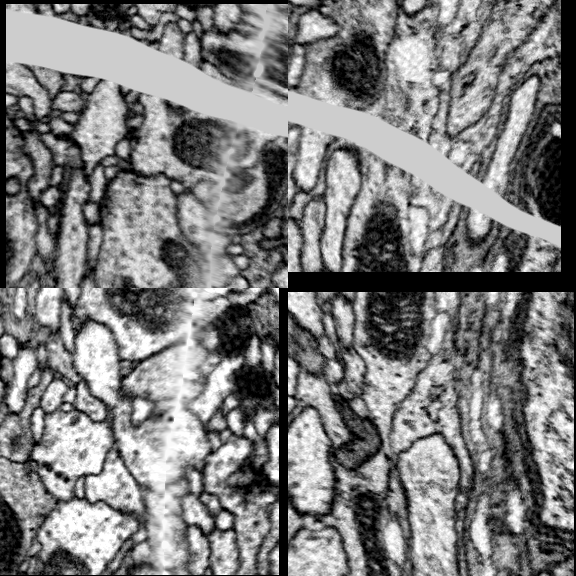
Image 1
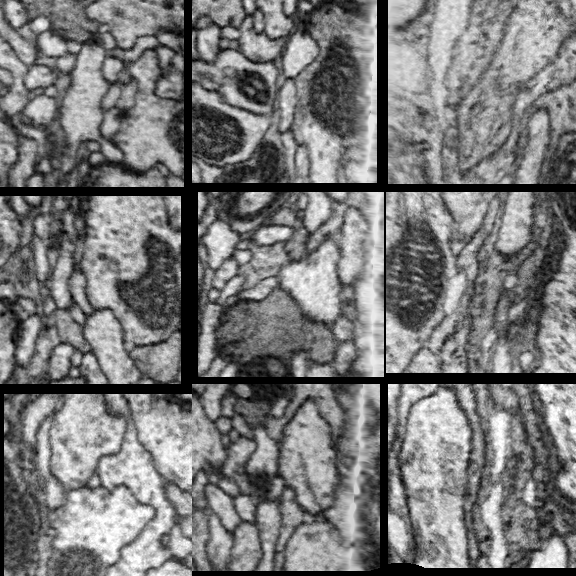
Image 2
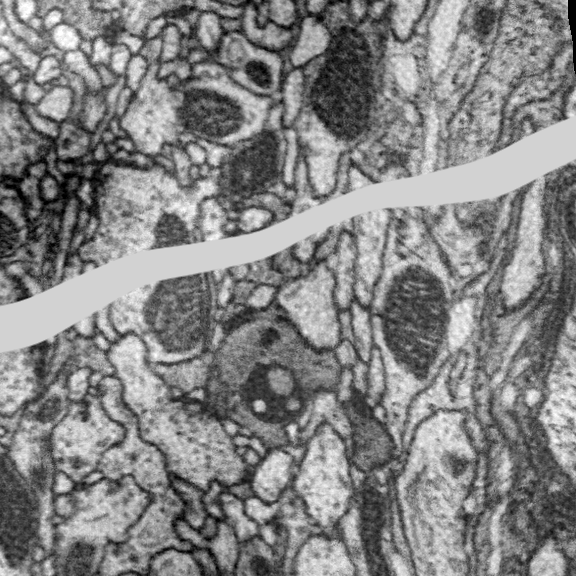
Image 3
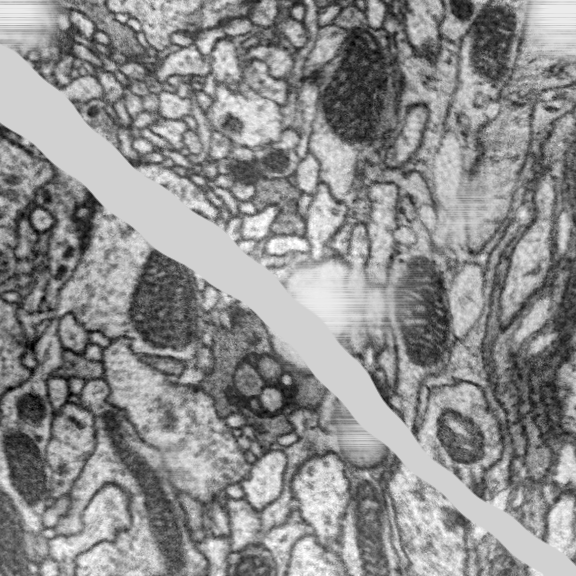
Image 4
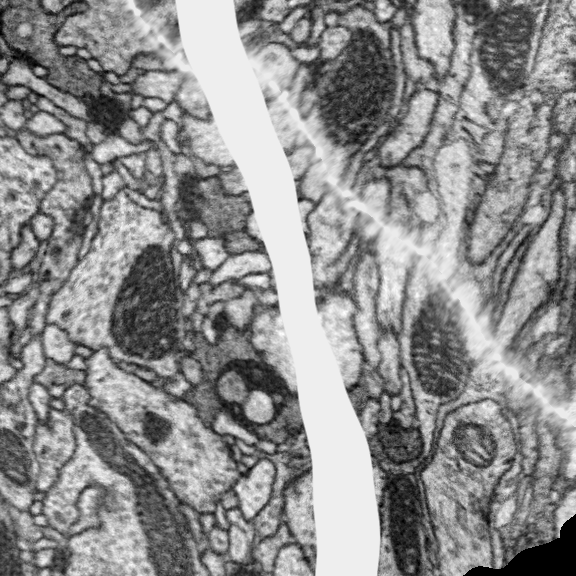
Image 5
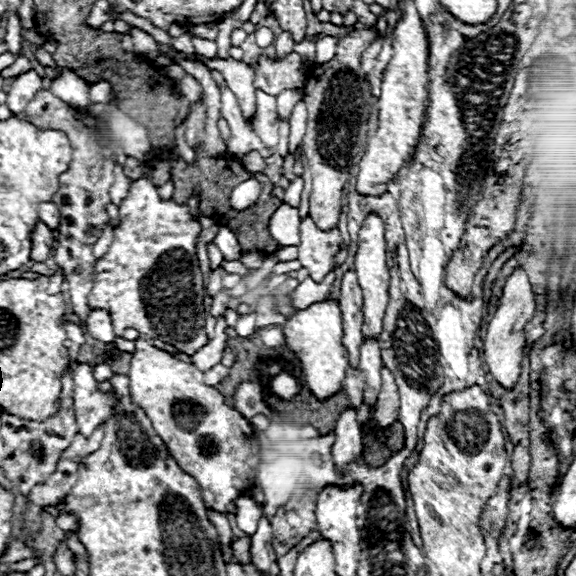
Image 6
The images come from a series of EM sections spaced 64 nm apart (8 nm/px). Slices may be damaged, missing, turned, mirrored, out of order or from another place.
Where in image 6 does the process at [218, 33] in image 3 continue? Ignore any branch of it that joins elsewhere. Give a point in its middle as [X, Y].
[241, 79]

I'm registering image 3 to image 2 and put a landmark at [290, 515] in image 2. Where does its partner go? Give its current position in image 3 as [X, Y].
[301, 524]

